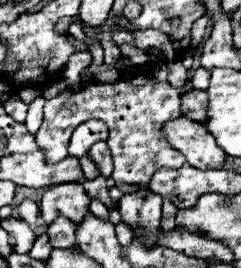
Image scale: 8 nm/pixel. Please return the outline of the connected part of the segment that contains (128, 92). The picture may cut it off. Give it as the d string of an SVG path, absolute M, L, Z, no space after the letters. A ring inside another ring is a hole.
M119 75L115 83L77 83L59 93L57 97L45 103L45 116L41 129L37 131L37 145L43 149L47 161L51 165L67 157L67 145L71 133L77 125L89 121L91 117L101 119L109 127L107 145L113 153L113 179L115 183L133 183L139 187L147 187L153 173L161 167L179 169L185 165L185 157L171 147L165 139L163 125L171 119L181 117L181 89L171 87L167 81L149 81L145 85L125 83L125 75ZM71 99L71 103L63 101Z

